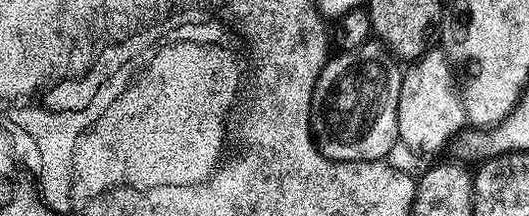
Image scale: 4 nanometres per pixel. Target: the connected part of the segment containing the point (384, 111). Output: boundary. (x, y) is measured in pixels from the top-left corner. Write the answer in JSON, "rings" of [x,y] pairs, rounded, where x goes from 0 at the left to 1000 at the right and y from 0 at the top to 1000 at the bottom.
{"rings":[[[696,190],[675,227],[641,236],[620,269],[588,454],[588,616],[618,736],[730,741],[737,722],[732,713],[750,681],[750,468],[764,333],[752,301],[749,259],[722,190]]]}

